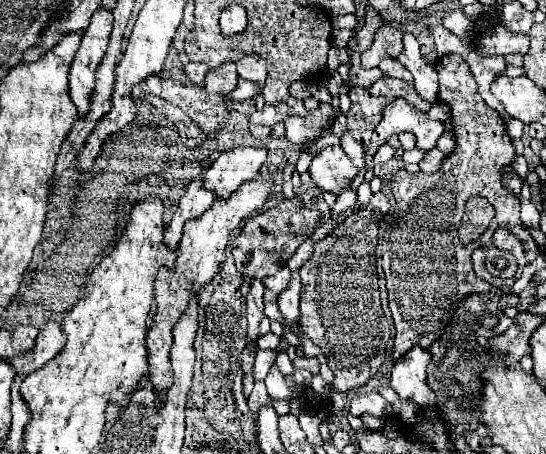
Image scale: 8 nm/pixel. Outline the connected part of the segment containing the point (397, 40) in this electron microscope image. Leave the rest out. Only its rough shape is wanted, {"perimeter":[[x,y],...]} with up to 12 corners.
{"perimeter":[[380,27],[374,43],[362,53],[362,67],[396,59],[402,51],[402,31]]}

